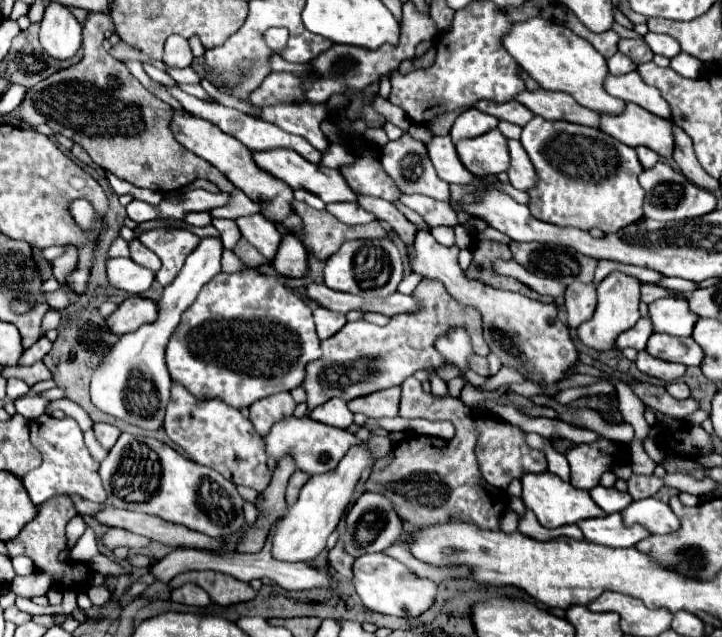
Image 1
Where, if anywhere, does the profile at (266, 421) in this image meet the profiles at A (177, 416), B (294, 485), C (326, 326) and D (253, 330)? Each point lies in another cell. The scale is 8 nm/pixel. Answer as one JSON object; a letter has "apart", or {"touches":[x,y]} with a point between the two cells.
{"A":{"touches":[253,427]},"B":"apart","C":"apart","D":{"touches":[268,396]}}

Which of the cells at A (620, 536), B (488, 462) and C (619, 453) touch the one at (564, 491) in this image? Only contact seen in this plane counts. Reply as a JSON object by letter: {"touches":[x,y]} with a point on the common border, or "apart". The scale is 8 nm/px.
{"A":{"touches":[591,517]},"B":{"touches":[533,472]},"C":{"touches":[577,488]}}

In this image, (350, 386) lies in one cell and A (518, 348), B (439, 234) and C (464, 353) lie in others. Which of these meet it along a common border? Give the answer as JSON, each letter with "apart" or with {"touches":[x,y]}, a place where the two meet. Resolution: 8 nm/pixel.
{"A":{"touches":[463,304]},"B":"apart","C":{"touches":[446,332]}}

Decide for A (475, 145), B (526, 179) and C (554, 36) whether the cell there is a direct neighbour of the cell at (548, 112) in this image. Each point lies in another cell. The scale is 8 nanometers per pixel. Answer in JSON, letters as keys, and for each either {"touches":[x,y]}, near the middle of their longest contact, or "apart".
{"A":"apart","B":"apart","C":{"touches":[573,98]}}

